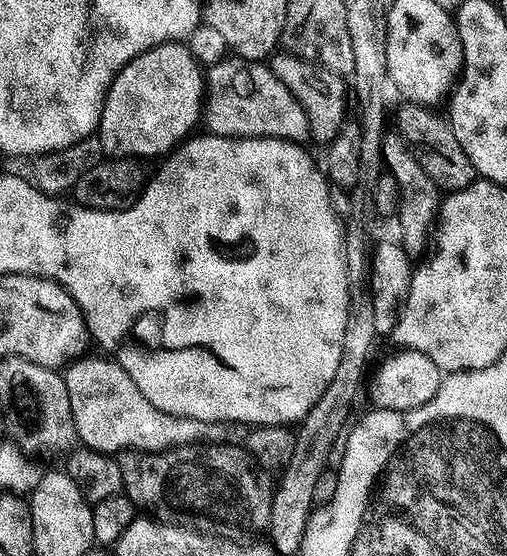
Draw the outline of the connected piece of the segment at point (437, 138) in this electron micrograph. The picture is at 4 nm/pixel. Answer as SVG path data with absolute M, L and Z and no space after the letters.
M405 101L400 105L402 107L397 111L397 131L402 136L398 136L421 160L421 167L427 177L431 177L431 181L435 181L435 185L445 193L471 185L473 180L478 178L477 170L471 165L471 157L463 153L463 145L459 145L459 140L455 138L448 118L441 116L440 119L436 110L422 107L419 103Z

